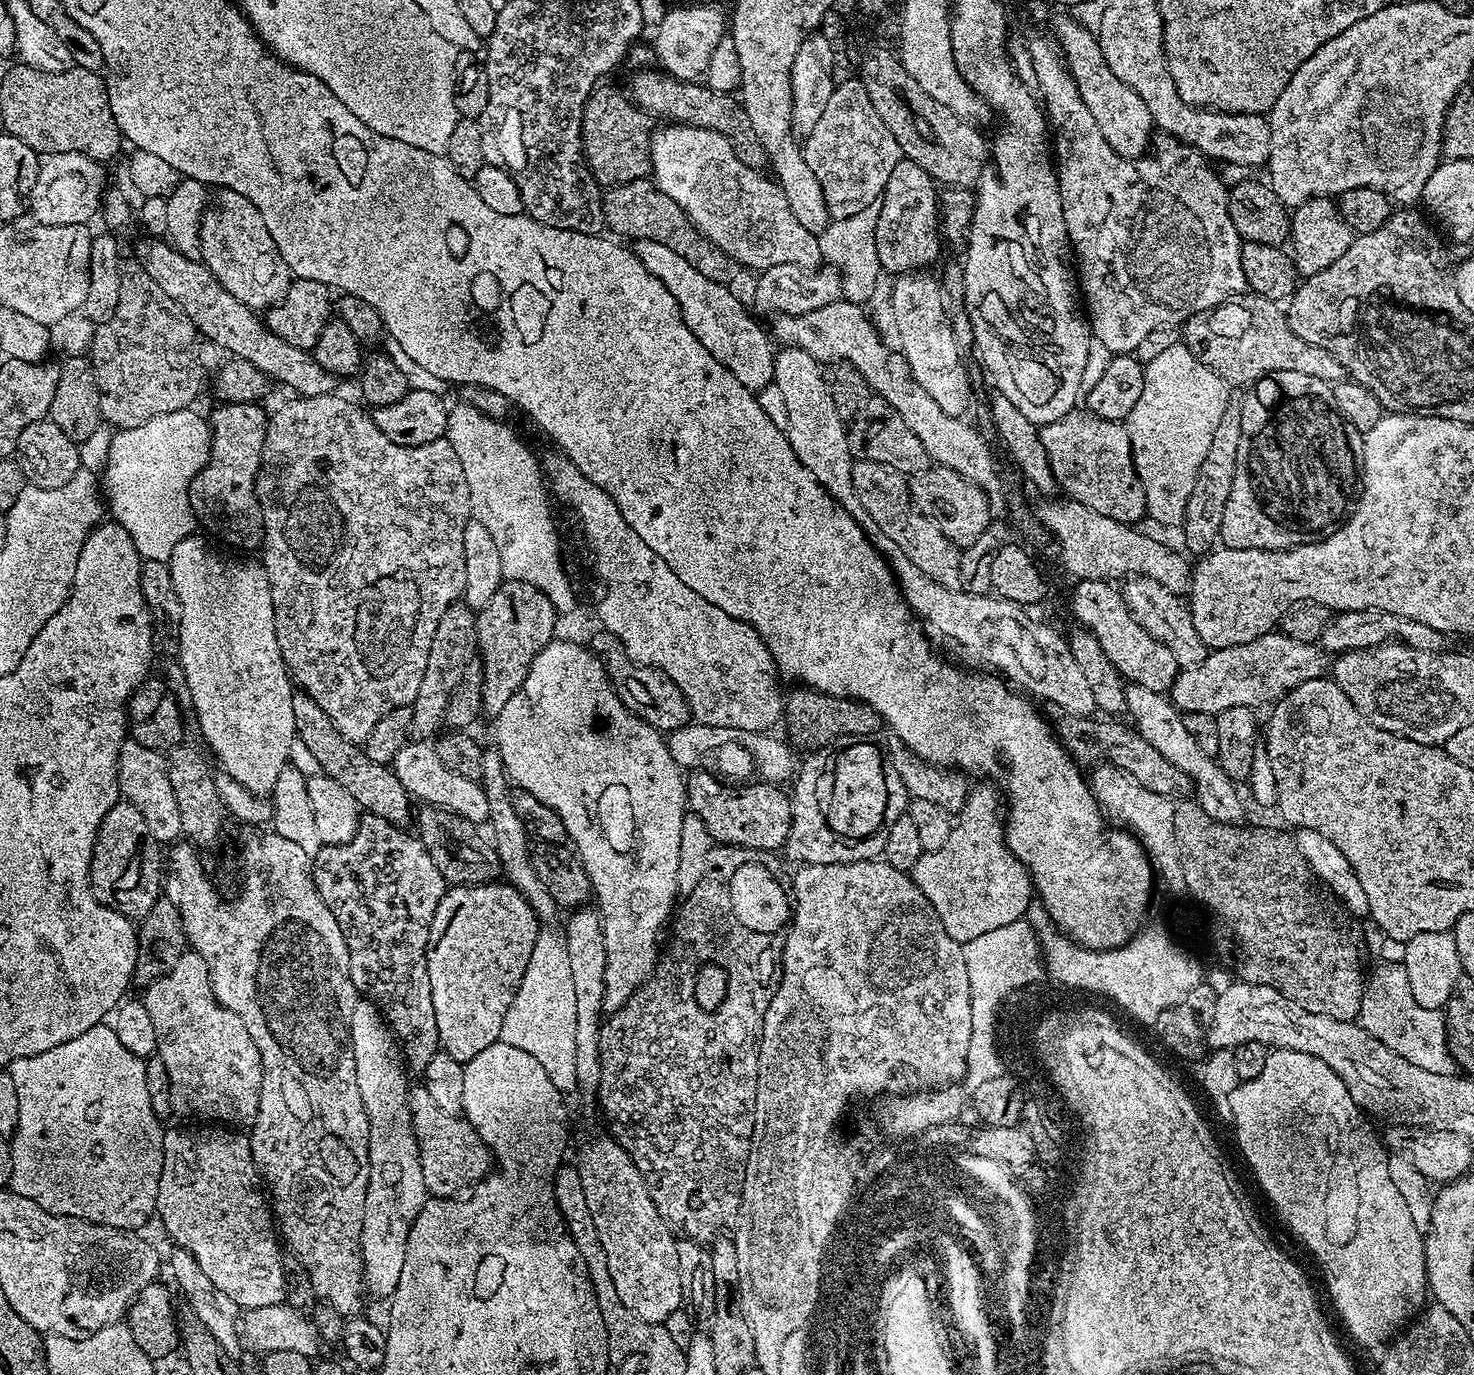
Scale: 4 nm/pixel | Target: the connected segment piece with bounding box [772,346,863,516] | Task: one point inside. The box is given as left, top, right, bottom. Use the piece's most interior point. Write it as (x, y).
(811, 424)

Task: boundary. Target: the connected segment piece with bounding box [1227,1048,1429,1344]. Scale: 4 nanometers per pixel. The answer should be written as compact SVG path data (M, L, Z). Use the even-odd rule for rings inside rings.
M1274 1048L1269 1051L1262 1074L1258 1074L1258 1078L1241 1082L1234 1090L1234 1094L1230 1094L1227 1111L1232 1112L1232 1124L1236 1127L1236 1140L1240 1143L1240 1152L1244 1155L1245 1162L1252 1167L1265 1198L1272 1203L1272 1208L1280 1215L1281 1222L1304 1243L1305 1250L1320 1263L1320 1272L1324 1275L1324 1284L1328 1287L1332 1308L1340 1315L1345 1330L1356 1336L1360 1344L1380 1344L1387 1336L1395 1337L1398 1330L1403 1329L1406 1322L1411 1321L1414 1314L1425 1307L1424 1296L1426 1300L1429 1295L1424 1261L1424 1238L1421 1228L1416 1225L1414 1218L1410 1218L1406 1201L1403 1200L1402 1194L1398 1194L1394 1181L1390 1178L1389 1153L1383 1139L1368 1125L1369 1117L1361 1112L1354 1098L1350 1098L1350 1090L1346 1090L1342 1078L1338 1078L1338 1074L1334 1074L1334 1070L1326 1066L1326 1062L1314 1058L1314 1054L1302 1054L1302 1050Z

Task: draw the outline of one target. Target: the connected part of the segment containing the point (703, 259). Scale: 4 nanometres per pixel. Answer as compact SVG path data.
M651 179L626 182L607 189L602 196L602 210L605 225L609 229L613 228L617 237L632 236L635 241L659 242L662 246L674 250L674 254L686 258L686 262L690 262L690 266L694 266L698 274L714 282L731 285L732 279L742 272L740 263L730 254L726 254L722 246L714 246L714 242L706 238L706 234L696 229L694 222L682 210L682 206L678 206L678 202L670 198L670 194L662 194L662 190L656 187Z

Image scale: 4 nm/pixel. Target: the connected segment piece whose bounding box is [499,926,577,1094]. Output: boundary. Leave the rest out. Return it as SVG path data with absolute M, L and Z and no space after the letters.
M548 926L540 931L534 942L534 951L530 953L530 966L526 966L522 986L518 986L518 994L514 998L514 1002L510 1002L510 1010L506 1010L499 1043L518 1046L518 1050L526 1050L526 1054L534 1054L534 1058L538 1058L542 1070L546 1070L546 1074L550 1074L550 1082L554 1082L554 1086L559 1092L568 1094L571 1088L577 1087L574 1038L574 981L570 970L570 957L567 954L567 942L559 931L556 933L552 926Z

